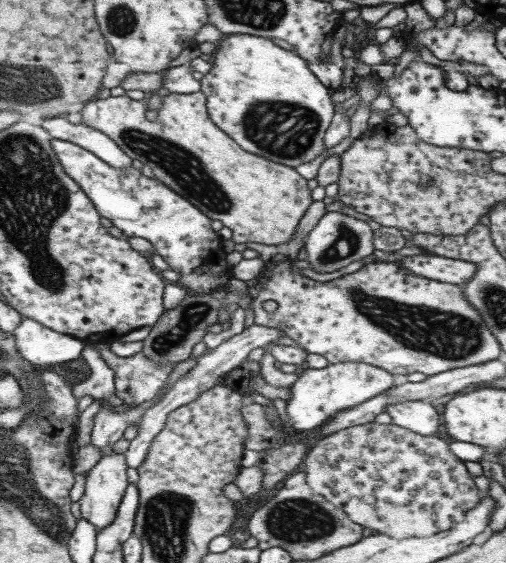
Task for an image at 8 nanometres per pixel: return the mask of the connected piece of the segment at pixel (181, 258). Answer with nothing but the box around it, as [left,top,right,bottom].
[50,139,232,295]

